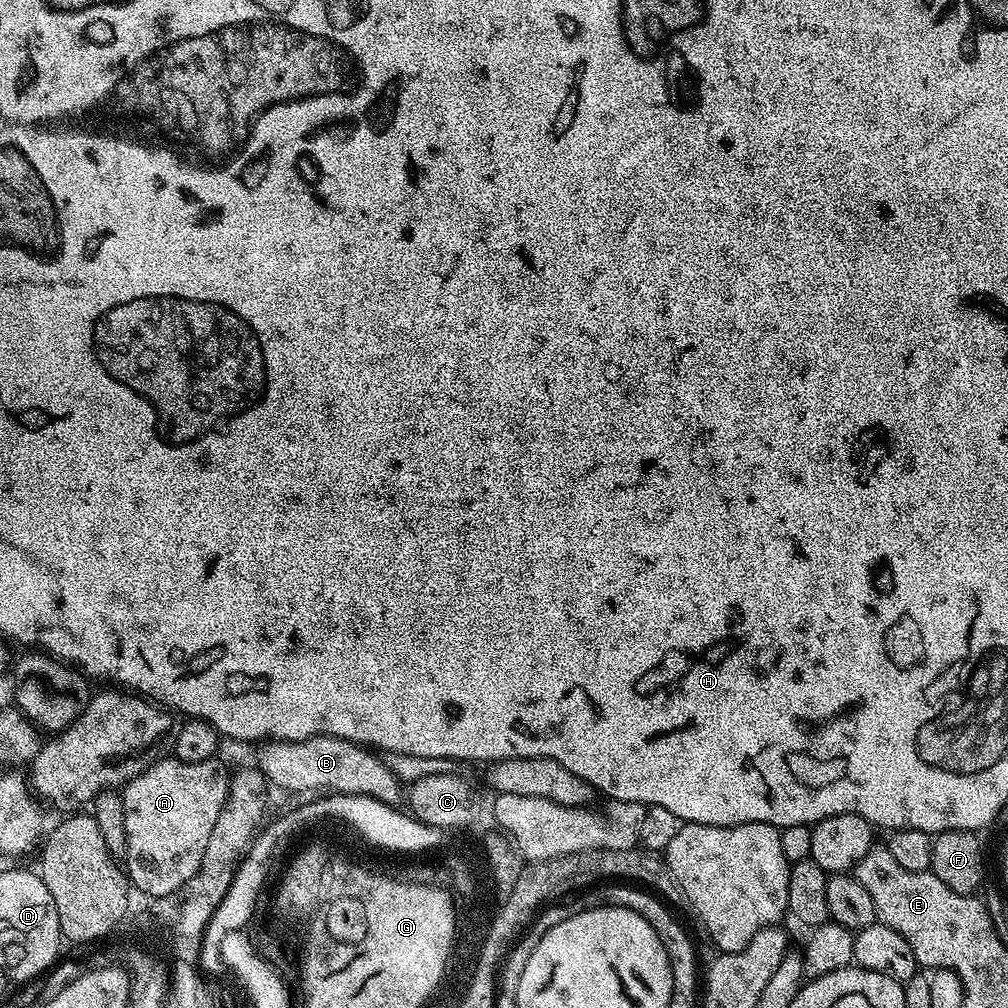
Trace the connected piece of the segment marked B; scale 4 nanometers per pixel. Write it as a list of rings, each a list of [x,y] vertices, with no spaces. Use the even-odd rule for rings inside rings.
[[[315,736],[309,740],[270,740],[259,745],[260,753],[254,760],[265,781],[276,788],[285,788],[288,792],[312,792],[315,788],[324,788],[325,793],[342,796],[369,796],[383,804],[399,805],[402,785],[400,779],[388,769],[387,763],[365,745],[355,744],[333,736]]]

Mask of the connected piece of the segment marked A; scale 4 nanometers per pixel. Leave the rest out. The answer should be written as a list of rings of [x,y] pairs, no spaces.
[[[161,758],[150,765],[140,776],[123,785],[125,810],[126,876],[131,887],[145,892],[145,897],[170,895],[188,879],[193,878],[206,860],[208,839],[214,822],[228,797],[229,769],[224,769],[220,758],[206,762],[182,762],[175,758]]]

